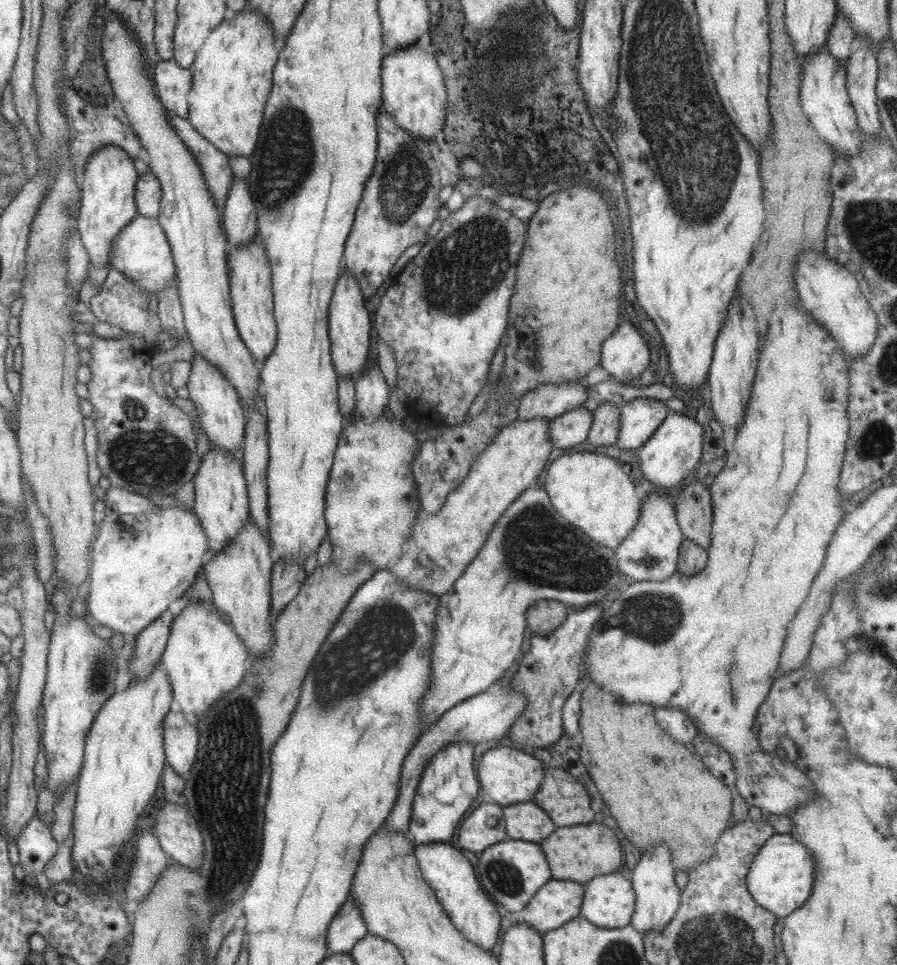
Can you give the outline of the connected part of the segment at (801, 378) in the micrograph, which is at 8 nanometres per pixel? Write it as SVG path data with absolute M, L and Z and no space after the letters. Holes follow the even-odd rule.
M777 297L772 300L772 306L770 310L770 315L766 318L766 333L764 337L758 341L758 357L755 365L755 374L752 380L752 385L750 388L750 393L748 394L748 399L746 402L746 409L743 411L742 419L740 423L736 426L734 430L734 440L731 442L731 450L729 450L726 455L726 461L724 462L722 470L719 471L719 474L713 478L711 486L709 486L708 492L710 493L711 505L712 505L712 521L711 521L711 544L706 548L707 562L703 569L701 569L697 574L684 575L681 574L678 570L671 574L670 577L664 578L663 580L644 580L644 581L632 581L625 589L622 589L619 592L617 599L611 601L611 606L606 606L602 612L599 620L593 625L591 632L588 634L588 642L586 643L586 648L584 651L584 658L582 658L581 669L587 671L590 674L590 677L602 687L605 687L608 691L611 691L616 697L619 697L625 702L649 702L653 706L667 706L671 708L676 708L679 710L684 710L687 713L687 716L692 720L694 727L697 731L704 732L715 746L719 746L721 750L727 751L732 758L733 766L736 770L736 784L733 786L736 789L736 793L747 803L747 806L757 806L762 812L767 812L771 814L784 815L787 811L792 811L795 807L801 806L803 803L808 803L813 797L815 789L813 788L812 782L806 778L806 774L795 768L795 765L788 759L779 759L777 755L769 754L768 752L763 752L759 749L757 745L756 734L751 733L751 725L756 723L755 713L757 707L760 705L760 702L763 702L765 695L768 693L769 687L773 682L774 677L776 676L778 662L780 659L780 652L784 645L784 640L786 637L786 631L788 630L788 625L795 616L795 613L799 611L799 608L805 603L807 598L810 586L812 585L812 580L816 577L820 566L825 558L825 553L827 550L827 545L831 541L831 537L835 533L836 526L839 526L841 522L845 503L839 498L839 492L837 492L837 484L841 469L841 464L844 459L844 454L846 451L846 440L848 439L848 430L849 430L849 419L847 410L848 403L848 372L847 367L848 363L843 351L839 348L839 345L836 343L836 340L827 332L827 329L824 329L822 324L819 324L815 318L813 318L805 310L798 309L793 305L788 303L788 300L783 297ZM739 678L739 686L733 684L733 680Z

